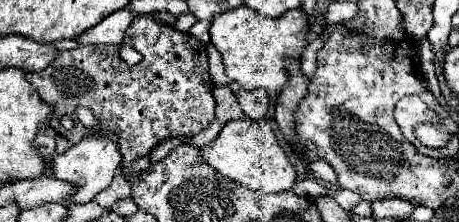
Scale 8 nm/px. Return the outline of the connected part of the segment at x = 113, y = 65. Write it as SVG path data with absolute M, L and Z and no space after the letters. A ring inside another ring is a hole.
M139 16L127 28L123 44L129 44L143 54L143 60L137 66L125 64L119 58L117 46L91 44L61 52L45 70L27 72L25 78L39 92L41 100L53 106L49 124L55 132L71 144L77 144L87 132L77 120L75 110L85 106L101 122L105 122L105 128L109 126L109 130L119 136L123 154L121 166L129 166L167 138L193 136L195 132L201 132L215 116L215 100L211 94L213 80L209 76L205 44L201 44L193 34L179 32L177 28L157 22L151 16ZM63 114L73 118L73 130L65 130L59 124Z

